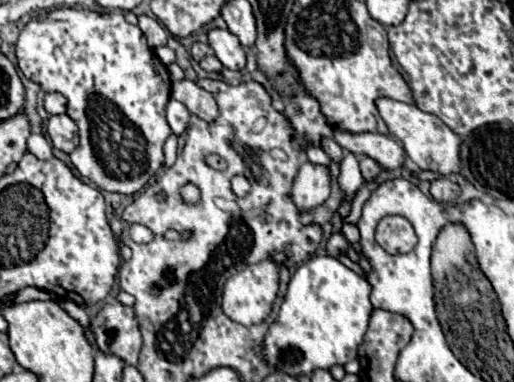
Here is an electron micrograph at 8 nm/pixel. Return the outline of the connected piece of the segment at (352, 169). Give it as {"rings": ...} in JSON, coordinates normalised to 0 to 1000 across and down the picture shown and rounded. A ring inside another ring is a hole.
{"rings":[[[673,398],[673,403],[669,403],[658,476],[661,476],[661,487],[665,487],[665,497],[669,497],[669,518],[673,518],[669,534],[661,534],[661,545],[658,545],[661,565],[669,571],[669,565],[677,560],[677,550],[681,550],[681,524],[685,524],[685,513],[693,508],[693,497],[696,497],[696,492],[704,487],[704,476],[708,476],[708,466],[704,466],[704,455],[700,455],[700,440],[696,440],[696,419],[693,419],[693,408],[689,408],[685,398]]]}

